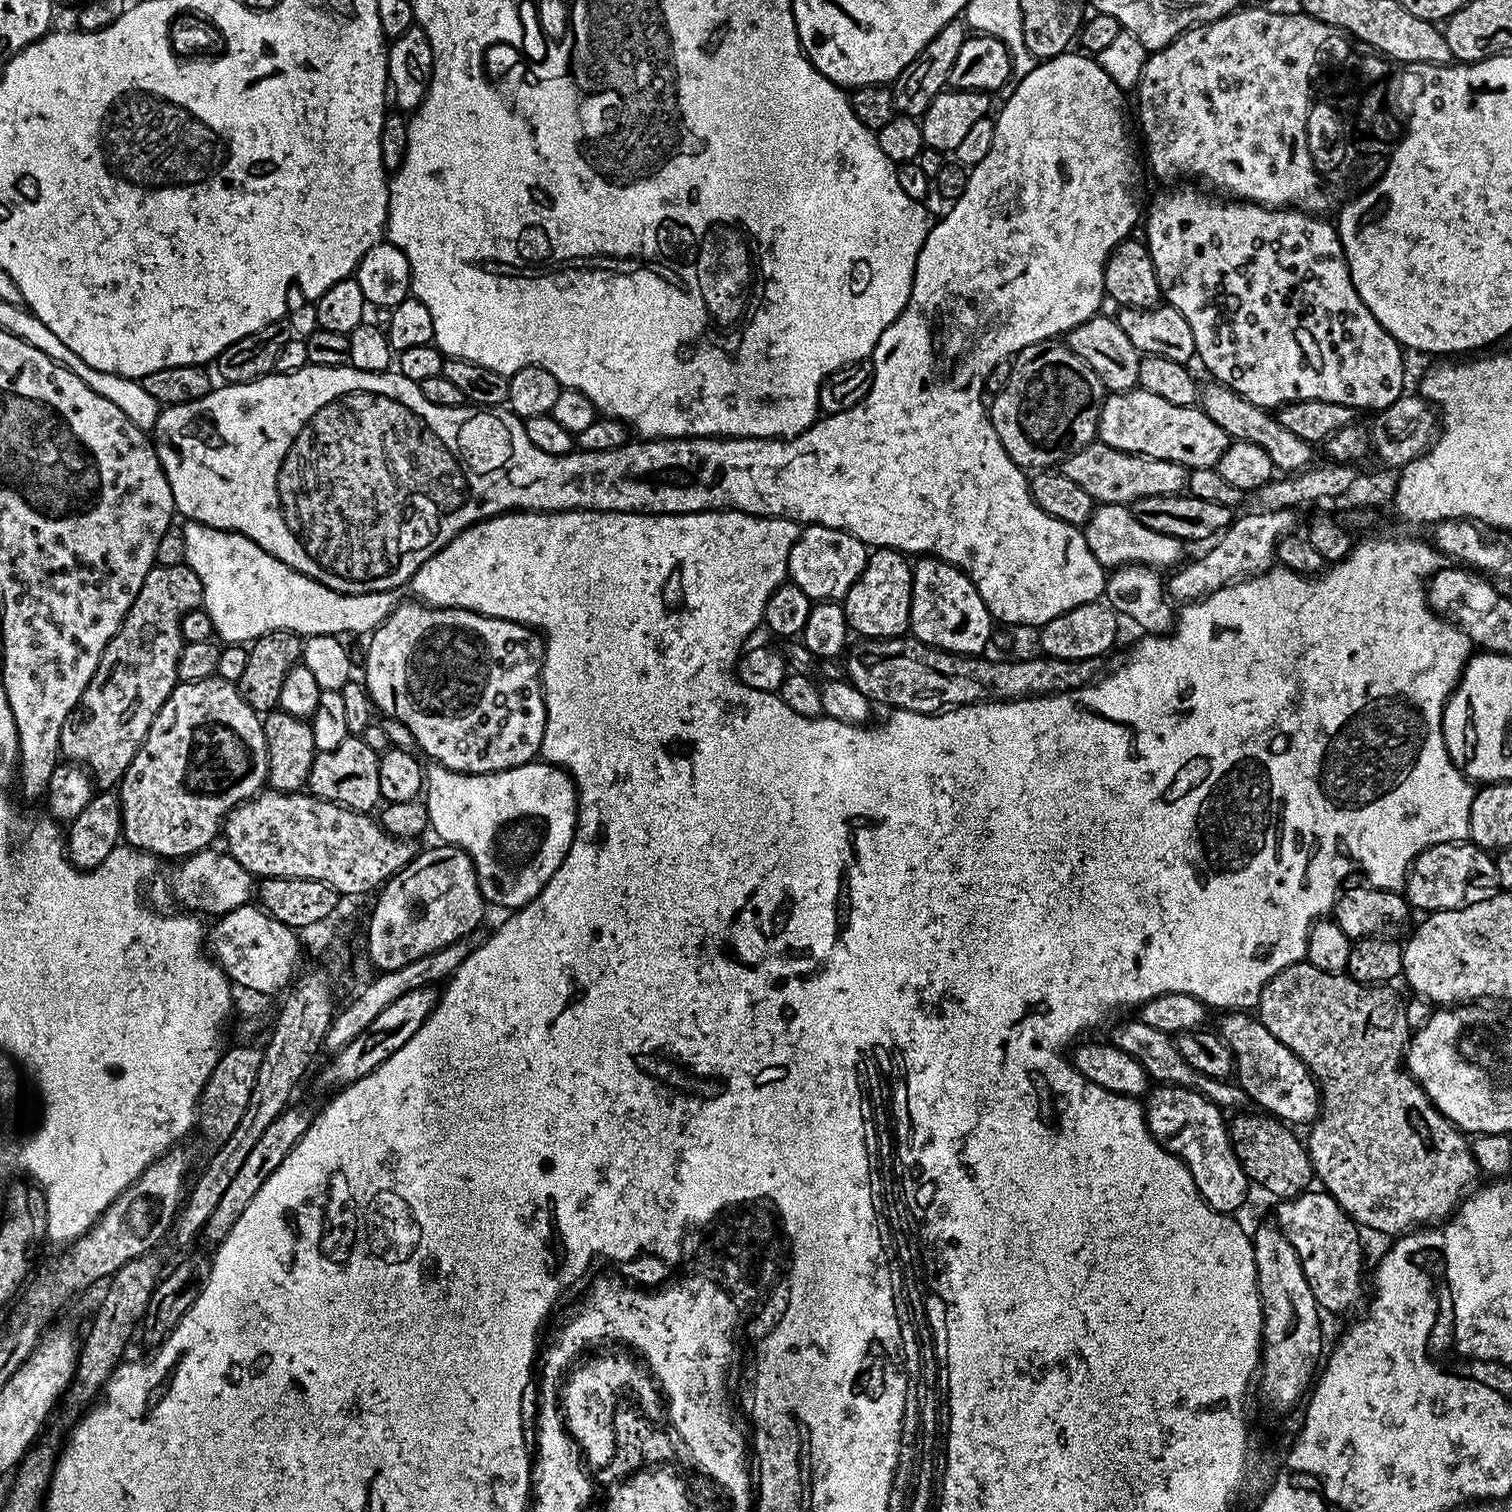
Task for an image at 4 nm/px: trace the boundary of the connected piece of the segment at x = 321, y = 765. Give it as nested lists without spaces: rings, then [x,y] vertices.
[[[349,734],[338,750],[317,752],[314,766],[310,766],[307,791],[319,800],[333,800],[335,804],[343,804],[355,812],[371,813],[381,803],[378,790],[379,761],[379,755],[359,735]]]

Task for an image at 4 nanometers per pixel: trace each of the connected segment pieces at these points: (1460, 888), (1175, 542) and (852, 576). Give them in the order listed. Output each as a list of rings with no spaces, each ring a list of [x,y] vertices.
[[[1432,844],[1426,850],[1422,850],[1412,863],[1405,879],[1404,896],[1415,911],[1422,910],[1421,912],[1431,914],[1446,908],[1461,907],[1473,895],[1472,891],[1489,891],[1497,885],[1496,880],[1495,859],[1489,851],[1477,844]]]
[[[1123,504],[1093,507],[1090,518],[1082,525],[1082,531],[1086,546],[1090,546],[1090,554],[1094,554],[1094,558],[1098,558],[1098,562],[1106,570],[1115,570],[1125,564],[1144,564],[1148,568],[1165,570],[1171,564],[1179,565],[1185,559],[1185,541],[1170,534],[1158,534],[1158,530],[1142,526],[1131,507]]]
[[[810,524],[797,535],[790,550],[787,579],[799,586],[814,602],[840,602],[867,566],[869,553],[866,545],[854,534],[825,524]]]

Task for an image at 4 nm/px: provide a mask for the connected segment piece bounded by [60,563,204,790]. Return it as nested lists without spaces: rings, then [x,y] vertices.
[[[187,564],[165,568],[153,566],[142,582],[142,590],[138,590],[130,610],[124,615],[118,634],[114,634],[114,638],[106,646],[98,662],[98,670],[94,670],[94,678],[90,678],[80,704],[74,706],[66,722],[62,722],[61,757],[87,769],[101,789],[112,790],[119,785],[134,754],[138,754],[158,710],[168,701],[169,694],[176,687],[178,658],[186,643],[180,623],[187,612],[193,612],[203,602],[202,582]]]

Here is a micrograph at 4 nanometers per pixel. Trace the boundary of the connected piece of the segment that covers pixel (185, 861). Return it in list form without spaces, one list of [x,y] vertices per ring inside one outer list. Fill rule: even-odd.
[[[212,851],[195,852],[193,856],[183,857],[177,863],[180,865],[172,872],[172,892],[178,903],[188,907],[185,909],[209,912],[212,918],[219,918],[253,899],[254,877],[227,851]]]

